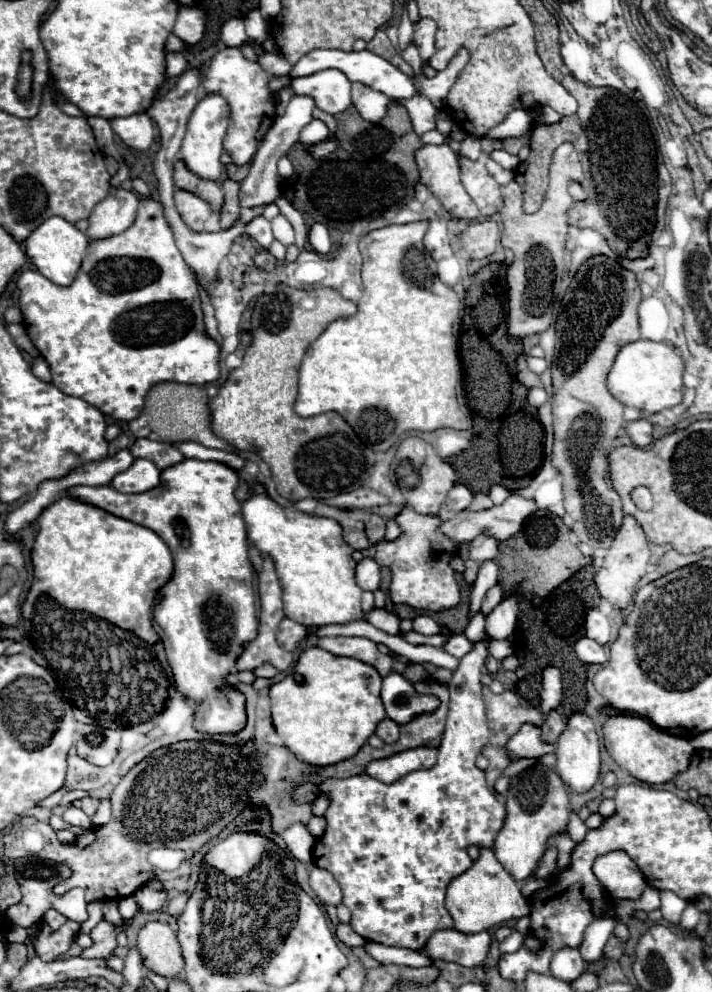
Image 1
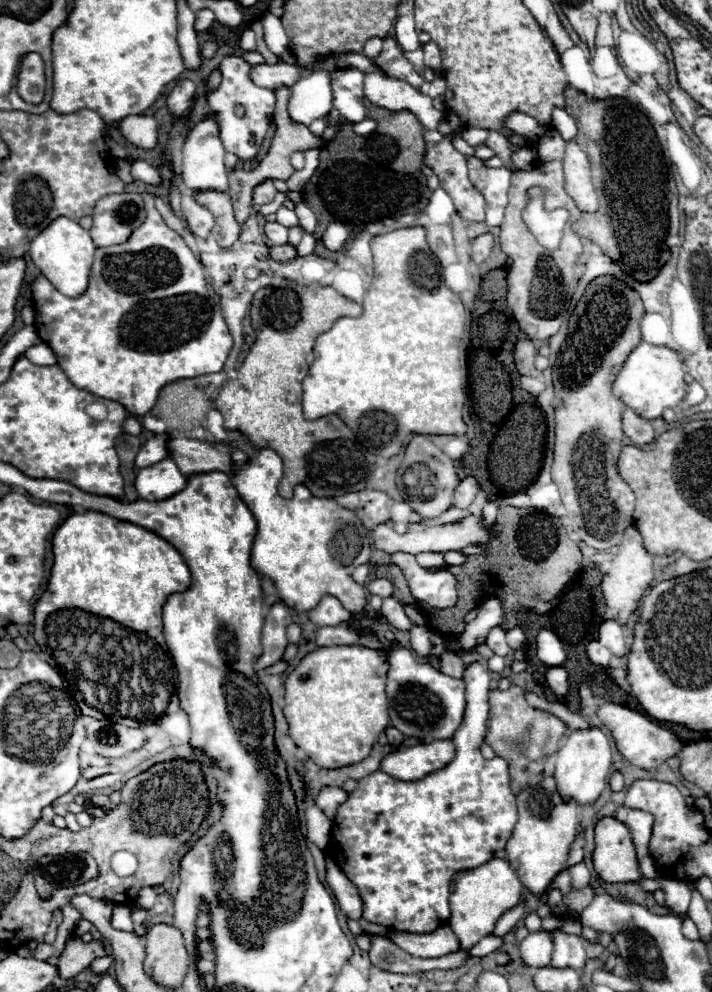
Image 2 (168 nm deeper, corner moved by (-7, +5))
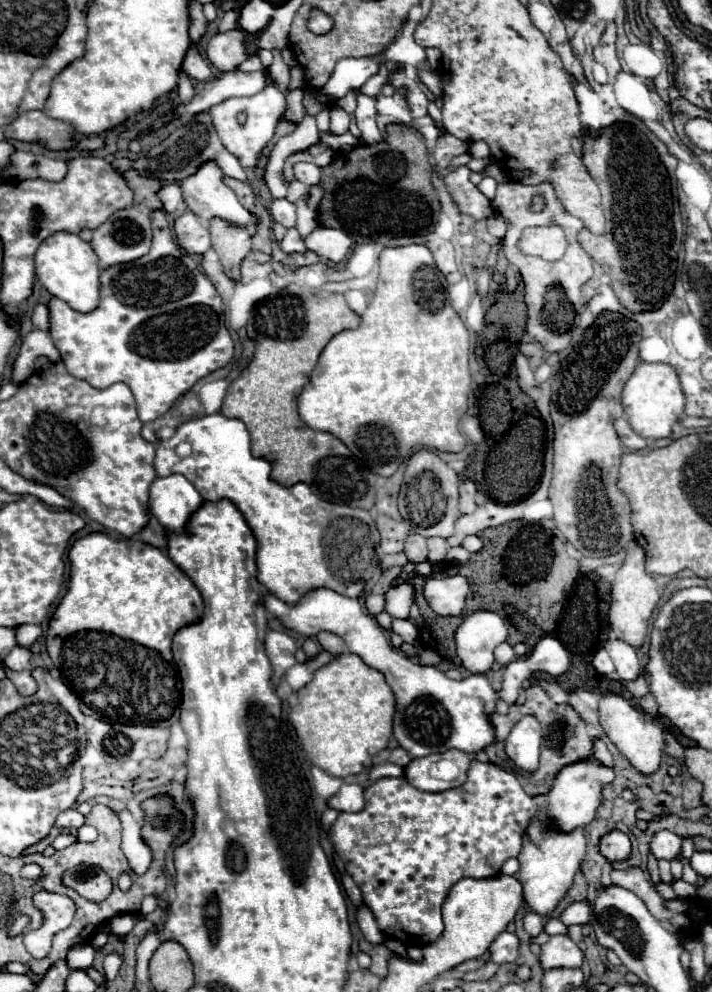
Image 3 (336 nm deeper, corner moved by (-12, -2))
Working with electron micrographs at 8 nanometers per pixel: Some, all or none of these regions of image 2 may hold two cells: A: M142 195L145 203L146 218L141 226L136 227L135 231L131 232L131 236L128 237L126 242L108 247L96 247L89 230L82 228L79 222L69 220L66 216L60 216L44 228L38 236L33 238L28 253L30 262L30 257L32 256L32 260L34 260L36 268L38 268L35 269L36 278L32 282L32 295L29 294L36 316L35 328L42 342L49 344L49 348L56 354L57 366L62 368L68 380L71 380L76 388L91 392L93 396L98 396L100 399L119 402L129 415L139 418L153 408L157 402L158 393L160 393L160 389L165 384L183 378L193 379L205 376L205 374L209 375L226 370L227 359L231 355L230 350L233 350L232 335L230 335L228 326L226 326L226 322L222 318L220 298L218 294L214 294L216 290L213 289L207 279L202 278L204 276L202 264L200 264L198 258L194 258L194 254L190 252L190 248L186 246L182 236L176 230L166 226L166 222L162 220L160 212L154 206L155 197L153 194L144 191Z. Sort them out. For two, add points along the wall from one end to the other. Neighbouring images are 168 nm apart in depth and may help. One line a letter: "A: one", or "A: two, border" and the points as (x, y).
A: two, border (97, 247), (94, 250), (87, 285), (80, 295), (65, 295), (40, 272), (36, 272)

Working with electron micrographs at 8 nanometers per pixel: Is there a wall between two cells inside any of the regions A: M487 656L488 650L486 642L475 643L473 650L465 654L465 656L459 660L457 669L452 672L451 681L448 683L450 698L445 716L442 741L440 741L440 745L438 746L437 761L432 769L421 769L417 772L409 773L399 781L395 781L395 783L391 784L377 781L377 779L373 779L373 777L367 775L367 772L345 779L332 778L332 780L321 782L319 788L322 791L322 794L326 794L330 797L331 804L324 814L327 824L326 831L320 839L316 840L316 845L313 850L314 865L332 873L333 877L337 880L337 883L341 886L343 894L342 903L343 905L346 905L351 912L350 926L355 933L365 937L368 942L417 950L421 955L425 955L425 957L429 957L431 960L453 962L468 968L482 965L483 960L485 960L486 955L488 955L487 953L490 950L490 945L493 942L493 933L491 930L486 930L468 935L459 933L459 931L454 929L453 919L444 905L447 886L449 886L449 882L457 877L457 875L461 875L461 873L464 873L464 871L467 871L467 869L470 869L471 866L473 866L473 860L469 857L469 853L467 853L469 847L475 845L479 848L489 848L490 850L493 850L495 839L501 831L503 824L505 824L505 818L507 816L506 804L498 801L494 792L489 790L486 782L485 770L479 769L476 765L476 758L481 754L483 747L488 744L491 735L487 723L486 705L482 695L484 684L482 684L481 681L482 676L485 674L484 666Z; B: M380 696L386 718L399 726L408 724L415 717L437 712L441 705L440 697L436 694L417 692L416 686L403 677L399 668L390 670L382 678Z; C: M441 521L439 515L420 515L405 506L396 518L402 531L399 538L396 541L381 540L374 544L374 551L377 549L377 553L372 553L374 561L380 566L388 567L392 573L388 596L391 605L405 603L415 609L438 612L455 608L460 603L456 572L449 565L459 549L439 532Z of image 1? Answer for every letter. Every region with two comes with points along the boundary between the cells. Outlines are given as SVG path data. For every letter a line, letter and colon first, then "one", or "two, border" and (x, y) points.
A: two, border (453, 928), (437, 930), (419, 948), (415, 949)
B: one
C: one

